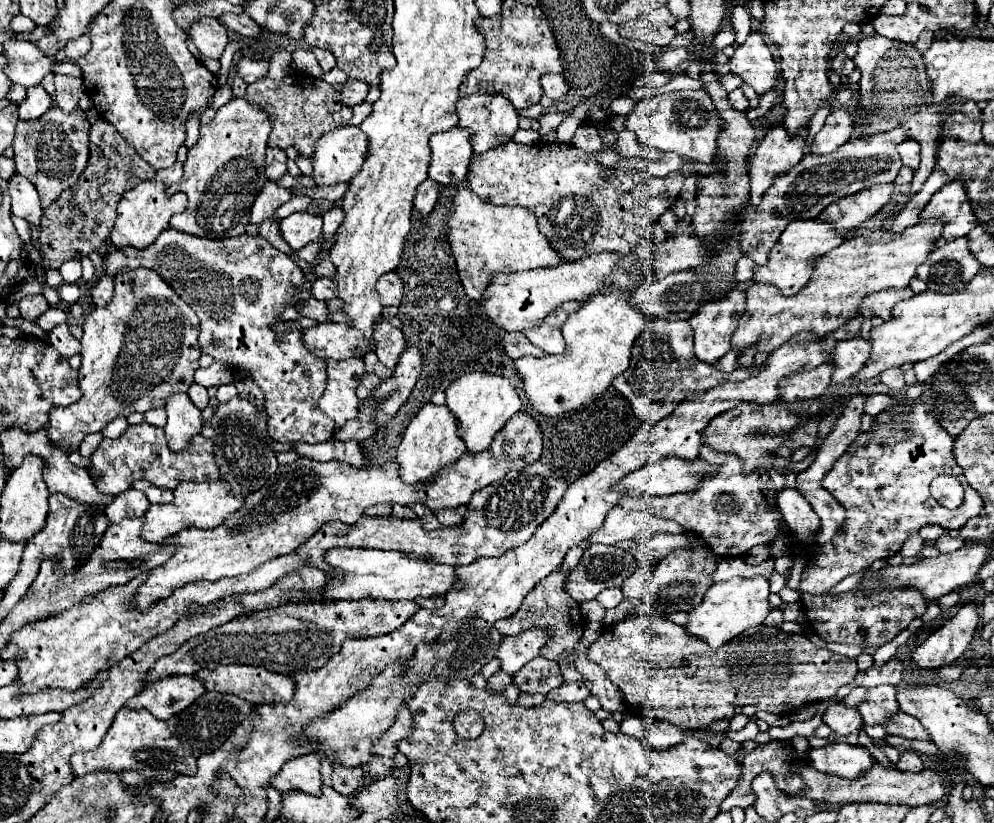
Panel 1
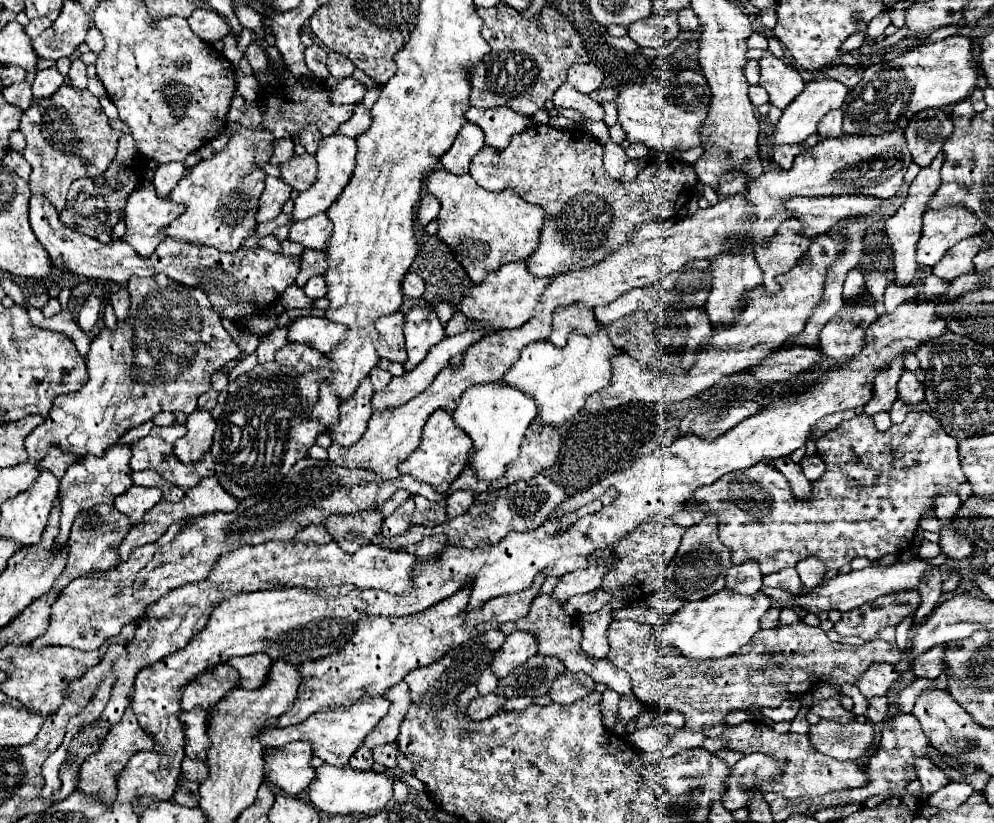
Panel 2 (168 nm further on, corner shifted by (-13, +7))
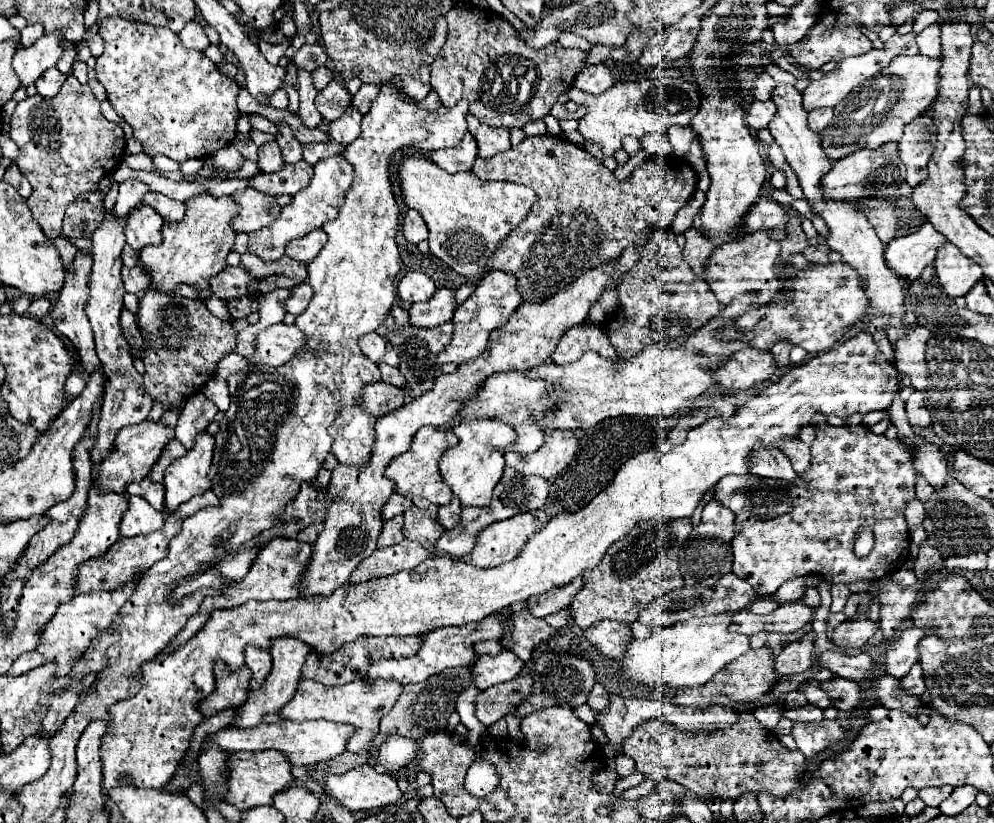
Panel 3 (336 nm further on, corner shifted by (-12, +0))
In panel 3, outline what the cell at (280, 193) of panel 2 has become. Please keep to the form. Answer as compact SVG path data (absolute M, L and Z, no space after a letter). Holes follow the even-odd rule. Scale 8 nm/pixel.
M248 187L244 191L236 191L232 197L236 205L240 205L238 215L230 223L234 231L250 233L254 229L268 227L268 223L274 223L280 215L280 205L274 201L274 197L264 195L256 189Z

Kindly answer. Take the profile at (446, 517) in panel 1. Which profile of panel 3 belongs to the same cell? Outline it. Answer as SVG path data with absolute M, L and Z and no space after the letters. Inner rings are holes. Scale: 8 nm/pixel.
M454 495L446 507L440 507L440 509L438 509L438 517L436 517L436 519L438 519L438 523L440 523L444 529L452 529L452 527L456 527L456 523L460 521L460 511L462 511L460 499Z

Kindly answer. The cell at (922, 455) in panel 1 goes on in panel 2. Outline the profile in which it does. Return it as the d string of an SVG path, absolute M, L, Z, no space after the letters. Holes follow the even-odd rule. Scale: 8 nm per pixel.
M911 410L903 424L895 424L885 432L873 432L873 428L875 426L869 416L855 416L849 424L841 424L817 440L817 452L827 464L827 470L817 482L813 482L813 500L809 500L809 504L801 504L801 500L793 498L786 478L763 460L741 472L721 476L721 480L711 486L697 488L685 508L695 508L703 516L717 516L719 538L731 548L733 562L741 564L755 558L763 574L795 566L799 560L809 556L819 558L827 570L839 570L857 556L875 560L885 554L905 552L915 542L915 530L923 514L935 510L935 490L959 490L969 480L961 470L957 454L959 442L949 436L929 412Z

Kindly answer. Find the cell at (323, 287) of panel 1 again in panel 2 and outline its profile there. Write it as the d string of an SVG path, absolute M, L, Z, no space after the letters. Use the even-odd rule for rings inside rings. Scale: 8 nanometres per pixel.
M323 274L311 276L311 278L307 280L307 284L305 284L303 292L305 292L305 294L307 294L309 298L313 298L313 300L317 300L317 298L323 298L323 296L327 294L327 286L325 286L325 276L323 276Z

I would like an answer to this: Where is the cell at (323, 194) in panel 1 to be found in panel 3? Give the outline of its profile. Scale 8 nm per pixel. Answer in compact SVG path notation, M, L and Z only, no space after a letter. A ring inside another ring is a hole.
M298 161L294 165L284 165L280 171L276 173L262 173L250 179L250 187L254 187L256 191L262 191L266 195L296 195L300 189L304 189L310 179L312 179L312 167L304 161Z

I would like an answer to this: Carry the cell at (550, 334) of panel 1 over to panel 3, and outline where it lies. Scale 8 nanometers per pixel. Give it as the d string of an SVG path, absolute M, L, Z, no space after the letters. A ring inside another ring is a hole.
M576 325L562 335L560 343L556 345L556 351L552 353L552 361L558 365L566 365L578 361L586 351L596 351L598 355L614 361L620 359L620 355L600 327Z

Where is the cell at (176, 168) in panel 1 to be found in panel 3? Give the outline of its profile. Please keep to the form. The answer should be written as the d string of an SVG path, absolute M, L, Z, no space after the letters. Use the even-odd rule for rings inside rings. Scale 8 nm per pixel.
M146 193L142 197L142 203L150 205L170 225L182 221L184 213L186 213L186 205L184 203L178 203L178 201L166 197L166 195L160 195L160 193Z

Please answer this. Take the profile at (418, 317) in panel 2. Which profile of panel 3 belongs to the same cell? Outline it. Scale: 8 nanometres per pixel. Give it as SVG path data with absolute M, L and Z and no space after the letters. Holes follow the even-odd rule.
M438 289L430 301L416 303L410 309L410 323L414 327L438 327L452 319L456 309L456 291L454 289Z

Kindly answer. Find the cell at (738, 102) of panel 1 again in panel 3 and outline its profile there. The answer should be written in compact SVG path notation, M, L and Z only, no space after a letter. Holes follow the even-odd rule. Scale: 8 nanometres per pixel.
M754 101L748 115L746 115L746 123L754 131L768 129L774 115L776 115L776 103L774 101Z

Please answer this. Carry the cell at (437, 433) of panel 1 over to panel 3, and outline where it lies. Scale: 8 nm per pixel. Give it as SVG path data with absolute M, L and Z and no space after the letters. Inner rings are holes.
M422 427L420 431L416 431L410 449L404 455L392 459L384 475L396 483L394 491L408 497L416 507L428 509L430 505L448 505L452 499L452 491L448 491L448 485L440 479L438 461L440 455L452 445L456 445L456 435L452 429L440 431L438 427Z

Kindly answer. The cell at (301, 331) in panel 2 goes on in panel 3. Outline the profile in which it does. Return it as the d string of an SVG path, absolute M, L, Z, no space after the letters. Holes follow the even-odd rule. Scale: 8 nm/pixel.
M276 323L256 335L256 355L248 363L278 367L296 355L296 351L304 345L304 339L306 337L300 335L300 329L296 325Z

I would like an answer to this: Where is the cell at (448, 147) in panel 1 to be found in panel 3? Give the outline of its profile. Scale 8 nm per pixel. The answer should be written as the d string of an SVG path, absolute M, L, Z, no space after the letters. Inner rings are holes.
M464 135L464 139L452 147L452 149L438 149L430 153L430 159L438 163L444 171L448 173L458 173L458 171L470 171L472 163L476 159L476 141L472 135Z

